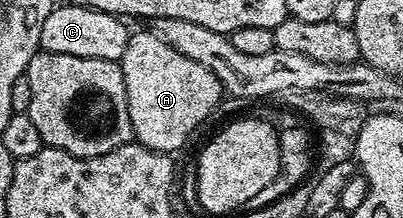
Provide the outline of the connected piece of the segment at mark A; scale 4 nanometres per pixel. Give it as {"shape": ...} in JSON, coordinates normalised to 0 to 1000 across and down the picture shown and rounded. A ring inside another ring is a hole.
{"shape":[[[357,142],[357,151],[328,147],[315,179],[310,216],[310,252],[303,271],[305,339],[310,344],[310,417],[320,454],[320,546],[330,564],[330,601],[335,606],[333,642],[342,661],[360,670],[365,683],[377,683],[392,702],[432,706],[434,683],[444,683],[474,628],[474,606],[521,528],[531,500],[541,505],[548,482],[548,450],[556,440],[558,413],[551,381],[538,362],[538,344],[529,344],[529,326],[519,326],[519,307],[499,307],[499,289],[479,289],[479,271],[459,271],[459,252],[449,252],[449,234],[429,234],[429,216],[419,216],[419,197],[409,197],[387,151]]]}

